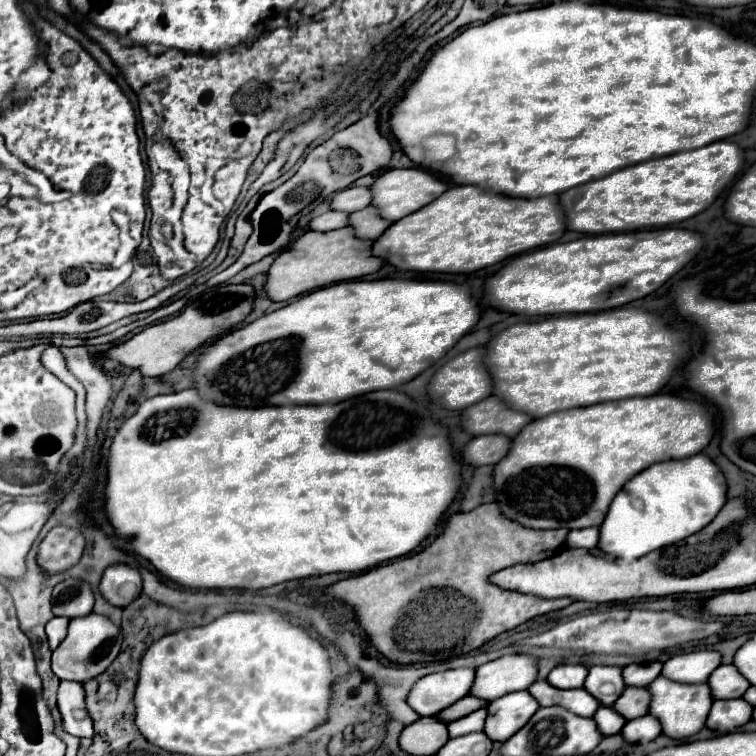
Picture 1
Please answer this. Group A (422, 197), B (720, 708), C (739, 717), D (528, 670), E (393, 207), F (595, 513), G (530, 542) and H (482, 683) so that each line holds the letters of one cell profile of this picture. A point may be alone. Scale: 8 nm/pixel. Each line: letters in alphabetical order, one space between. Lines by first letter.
A E
B C
D H
F
G

